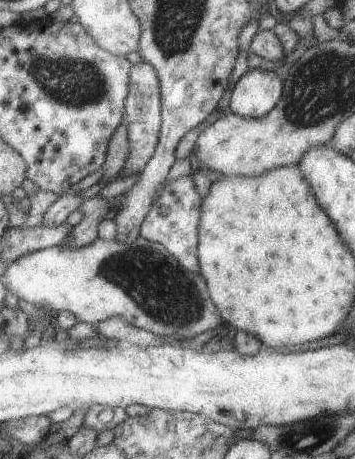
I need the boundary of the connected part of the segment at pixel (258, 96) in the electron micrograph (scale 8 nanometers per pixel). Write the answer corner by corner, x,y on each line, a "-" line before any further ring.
254,68
234,88
232,111
242,116
264,118
284,98
286,80
275,71

